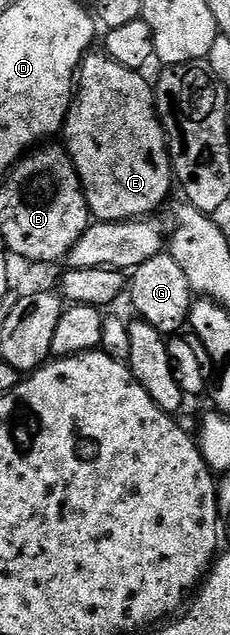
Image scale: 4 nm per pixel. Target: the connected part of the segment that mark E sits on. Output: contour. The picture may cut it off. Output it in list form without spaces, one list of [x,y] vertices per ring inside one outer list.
[[[100,50],[89,51],[80,64],[72,107],[62,129],[62,144],[78,170],[88,211],[97,221],[147,217],[171,194],[172,188],[174,192],[172,160],[168,157],[168,140],[160,125],[160,115],[156,113],[154,88],[140,76],[143,75],[137,69],[118,66]]]

